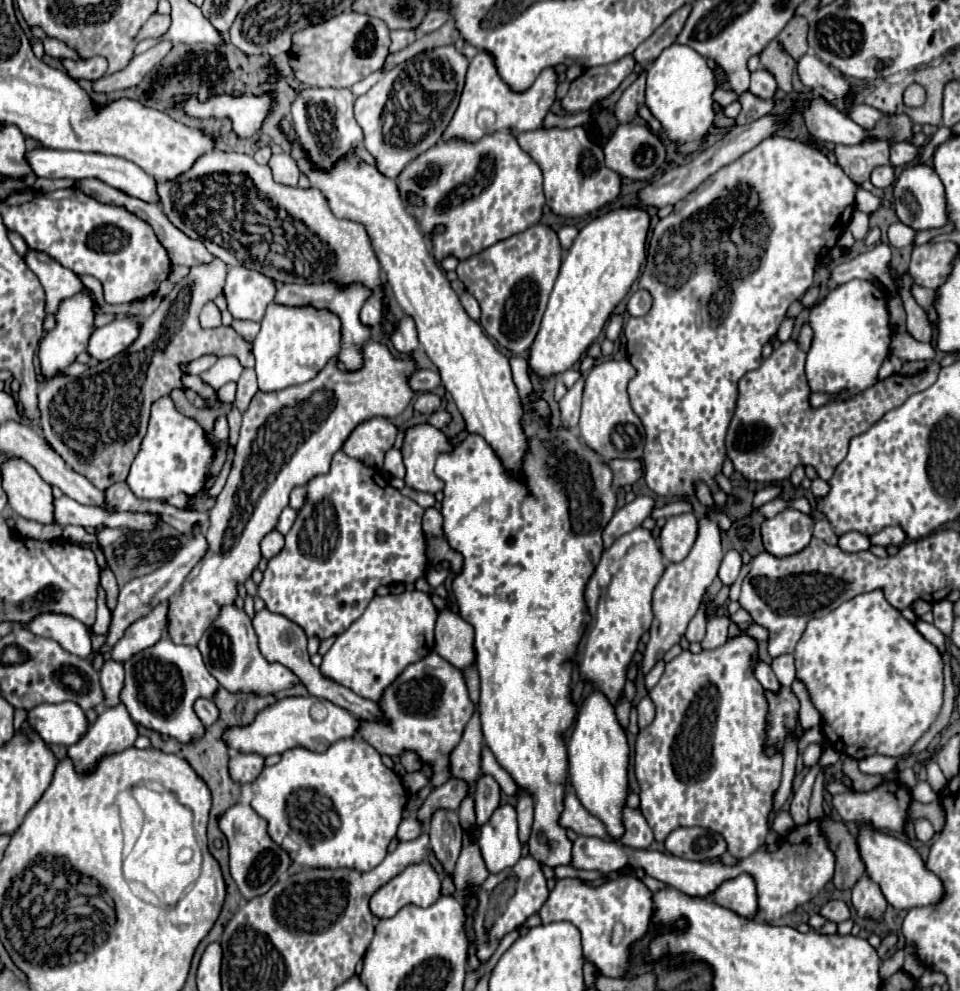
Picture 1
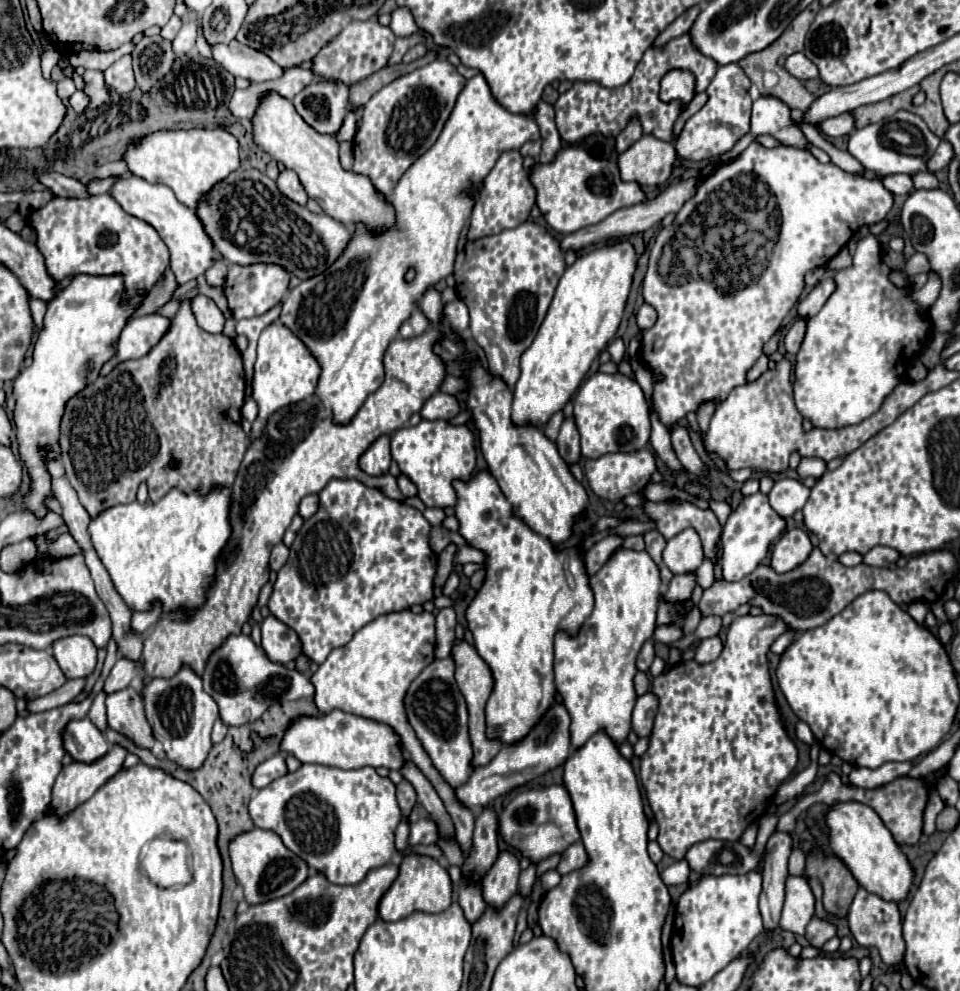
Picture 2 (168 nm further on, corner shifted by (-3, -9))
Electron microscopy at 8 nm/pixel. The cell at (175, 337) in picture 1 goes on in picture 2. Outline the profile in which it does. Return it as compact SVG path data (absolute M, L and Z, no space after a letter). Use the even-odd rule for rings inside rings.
M183 300L181 306L179 306L179 310L177 310L177 314L171 318L169 332L149 350L149 354L145 354L139 360L127 360L127 362L117 364L107 376L101 376L95 382L87 384L79 394L75 394L67 402L65 412L63 412L63 418L61 418L59 448L61 448L61 462L65 466L67 478L69 478L71 486L77 490L81 504L87 508L87 512L91 516L97 516L101 510L105 510L109 506L135 502L135 492L137 492L137 486L141 482L147 482L151 486L149 488L149 494L151 494L151 500L153 502L159 502L159 498L163 498L171 488L179 488L183 492L187 492L187 494L191 494L191 492L203 492L203 494L207 494L213 488L229 488L233 484L233 480L235 480L237 468L239 468L239 464L243 460L243 454L247 450L245 434L241 430L241 414L239 414L241 404L243 404L243 398L245 398L245 372L243 372L241 352L237 350L237 346L233 344L233 340L229 336L203 332L197 326L197 322L195 322L195 314L191 310L191 300ZM173 456L179 460L179 466L175 470L169 470L167 468L167 462Z

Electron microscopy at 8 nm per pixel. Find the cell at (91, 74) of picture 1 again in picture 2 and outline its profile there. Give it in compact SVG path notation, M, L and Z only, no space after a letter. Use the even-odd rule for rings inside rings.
M123 56L119 58L115 64L111 64L105 72L105 82L109 86L113 86L119 94L131 92L135 88L135 78L133 78L133 70L131 70L131 56Z

